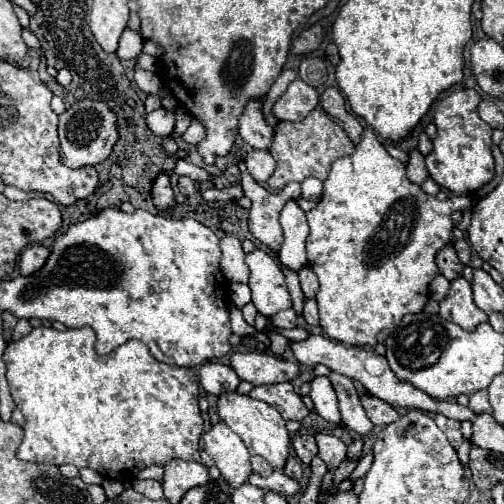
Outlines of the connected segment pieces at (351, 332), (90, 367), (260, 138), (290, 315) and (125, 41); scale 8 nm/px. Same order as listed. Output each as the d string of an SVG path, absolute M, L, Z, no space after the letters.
M371 128L363 130L361 142L351 156L333 162L321 200L309 210L307 262L319 278L317 306L321 328L331 340L351 346L375 346L397 328L405 314L421 312L429 298L429 284L439 274L435 256L447 244L453 244L451 212L467 210L475 202L473 196L455 196L445 202L431 198L405 176L405 166L391 158Z
M39 326L33 328L27 336L19 338L19 340L11 340L7 342L7 348L3 352L3 360L7 366L7 382L9 382L9 390L11 396L17 404L17 408L23 412L25 416L25 426L23 426L23 440L15 452L15 456L19 460L25 462L37 462L37 464L73 464L77 468L91 468L95 472L99 472L103 478L111 478L111 480L119 480L119 482L127 482L133 480L137 476L139 470L147 468L147 466L165 466L169 460L173 458L181 458L181 460L199 460L199 438L203 434L203 418L197 406L197 398L199 398L199 382L197 376L191 368L181 368L181 366L169 366L163 364L159 360L155 360L149 354L149 348L139 342L139 340L129 340L125 344L121 344L117 350L113 350L111 354L99 356L95 352L95 332L89 326L83 328L75 328L75 330L65 330L59 332L51 326Z
M249 102L239 120L239 136L255 150L269 150L269 144L273 142L273 128L263 120L261 106L261 102Z
M293 308L281 310L271 318L271 324L275 324L277 328L295 328L297 326L297 314Z
M125 28L119 40L119 48L117 48L117 56L121 60L135 60L141 54L143 48L143 38L139 32Z

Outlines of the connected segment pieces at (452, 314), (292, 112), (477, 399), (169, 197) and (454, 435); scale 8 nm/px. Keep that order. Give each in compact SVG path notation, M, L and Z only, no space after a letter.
M455 278L451 282L447 298L441 302L441 318L459 324L463 330L475 330L479 324L487 322L487 314L479 310L473 302L471 284L465 278Z
M301 78L293 80L285 94L275 102L273 114L277 120L297 122L303 120L319 102L319 94L313 86L305 84Z
M479 390L473 396L469 396L469 408L475 414L491 414L491 406L487 400L487 390Z
M157 176L157 180L153 182L153 202L159 210L169 210L175 204L175 196L169 186L169 176Z
M437 414L437 416L435 416L435 424L447 434L447 438L449 438L449 442L451 442L453 448L459 448L459 446L461 446L461 442L463 442L463 436L461 436L461 422Z

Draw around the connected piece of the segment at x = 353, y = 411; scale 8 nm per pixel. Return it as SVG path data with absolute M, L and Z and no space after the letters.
M331 372L329 380L337 392L339 410L341 410L341 418L343 418L345 428L357 432L359 436L367 436L373 430L373 424L367 418L367 414L359 402L359 394L353 386L353 380L343 374L337 374L337 372Z

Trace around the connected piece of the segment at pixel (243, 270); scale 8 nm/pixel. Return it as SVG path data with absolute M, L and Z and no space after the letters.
M227 236L221 240L221 272L229 282L247 282L249 280L249 268L245 264L245 252L241 248L241 242L235 236Z

